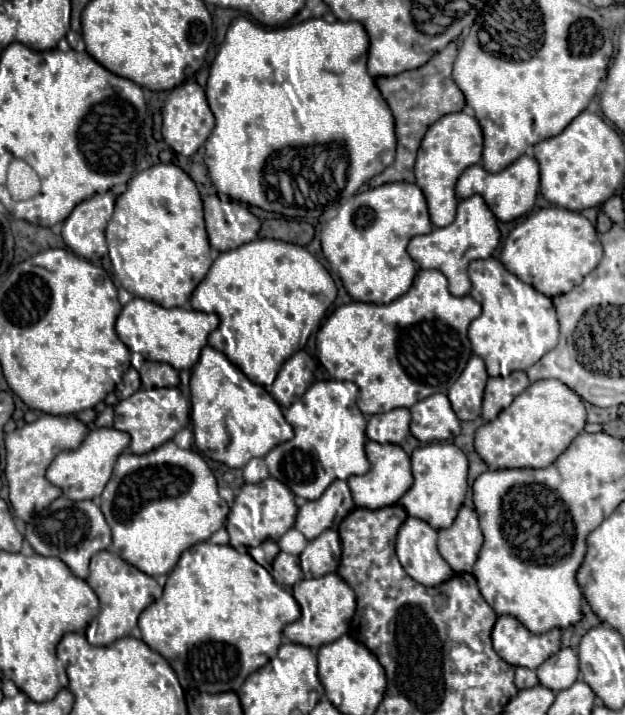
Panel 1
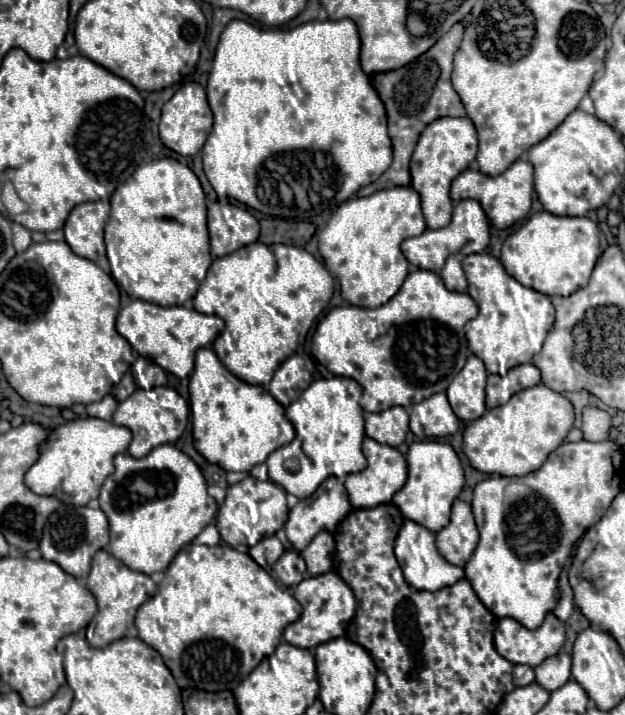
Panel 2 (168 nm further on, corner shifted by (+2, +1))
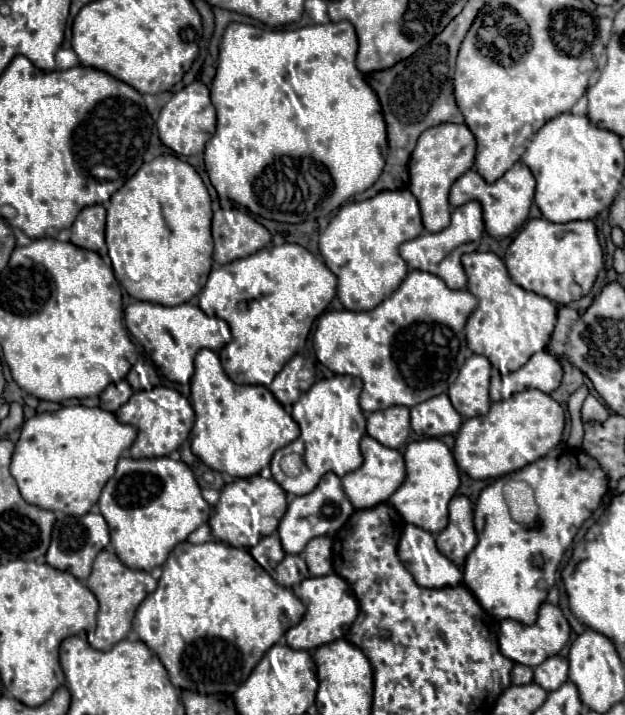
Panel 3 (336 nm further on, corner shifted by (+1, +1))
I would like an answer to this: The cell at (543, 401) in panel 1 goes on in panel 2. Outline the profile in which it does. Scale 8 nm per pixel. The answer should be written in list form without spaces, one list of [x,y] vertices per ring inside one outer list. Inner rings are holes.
[[[546,385],[522,389],[512,395],[506,405],[486,411],[464,429],[462,451],[470,465],[482,473],[498,473],[504,477],[528,475],[546,461],[546,457],[566,439],[574,423],[574,407],[560,393]]]

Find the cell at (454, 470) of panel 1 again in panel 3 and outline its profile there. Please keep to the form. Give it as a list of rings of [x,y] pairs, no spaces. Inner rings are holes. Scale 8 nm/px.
[[[421,439],[407,445],[405,465],[407,465],[407,477],[403,485],[397,489],[397,493],[393,493],[389,503],[401,513],[401,517],[407,523],[417,525],[429,533],[443,531],[445,525],[449,523],[447,505],[451,497],[457,493],[461,483],[453,453],[439,439]]]

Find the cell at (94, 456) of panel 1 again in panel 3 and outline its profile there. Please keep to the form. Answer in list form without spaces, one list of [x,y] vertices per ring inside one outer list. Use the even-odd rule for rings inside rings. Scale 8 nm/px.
[[[79,405],[79,407],[63,407],[55,413],[39,413],[23,423],[11,461],[11,475],[15,477],[19,491],[27,503],[33,503],[49,511],[63,511],[67,515],[85,515],[97,503],[105,481],[113,477],[119,457],[127,447],[133,445],[135,437],[137,431],[131,425],[119,423],[113,413],[103,411],[99,407],[91,409]]]

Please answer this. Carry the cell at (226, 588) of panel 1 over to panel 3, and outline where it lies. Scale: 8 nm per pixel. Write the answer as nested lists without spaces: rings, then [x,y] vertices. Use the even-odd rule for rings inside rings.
[[[185,541],[179,543],[165,561],[159,587],[139,605],[133,619],[133,631],[159,655],[177,689],[233,693],[243,681],[247,681],[259,659],[285,635],[285,629],[301,621],[303,615],[305,605],[289,589],[279,587],[247,551],[217,541],[207,541],[203,545],[191,545]]]

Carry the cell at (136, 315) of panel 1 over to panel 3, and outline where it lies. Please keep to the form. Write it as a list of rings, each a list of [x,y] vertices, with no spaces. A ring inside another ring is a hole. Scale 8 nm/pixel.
[[[133,301],[125,309],[125,327],[129,335],[143,345],[145,353],[151,357],[155,367],[175,383],[189,383],[193,377],[193,361],[199,349],[221,349],[225,345],[217,329],[217,319],[205,315],[199,307],[191,303],[165,307],[145,301]]]

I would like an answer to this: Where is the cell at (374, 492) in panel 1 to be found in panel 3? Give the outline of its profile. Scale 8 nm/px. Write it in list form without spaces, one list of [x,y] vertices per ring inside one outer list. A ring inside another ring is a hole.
[[[369,435],[361,439],[361,453],[365,459],[363,465],[357,471],[351,471],[343,477],[343,489],[355,509],[369,509],[373,505],[389,501],[389,497],[399,489],[401,481],[405,481],[405,461],[397,449],[383,447]]]

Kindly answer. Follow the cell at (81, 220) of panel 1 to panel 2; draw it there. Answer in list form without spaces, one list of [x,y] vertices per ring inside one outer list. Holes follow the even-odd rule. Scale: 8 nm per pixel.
[[[90,201],[76,205],[64,225],[66,241],[80,257],[96,261],[106,255],[104,249],[104,225],[108,221],[110,207],[104,201]]]

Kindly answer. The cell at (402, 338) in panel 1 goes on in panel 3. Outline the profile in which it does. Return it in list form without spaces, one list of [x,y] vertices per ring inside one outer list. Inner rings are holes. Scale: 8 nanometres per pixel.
[[[409,271],[399,289],[387,297],[381,305],[371,311],[327,311],[319,317],[319,329],[313,335],[313,347],[317,355],[317,335],[319,335],[319,363],[323,363],[333,373],[353,375],[363,381],[363,393],[359,405],[363,411],[379,411],[391,405],[413,407],[429,397],[441,395],[457,379],[457,373],[465,359],[471,355],[465,343],[465,321],[477,307],[477,299],[461,289],[449,289],[437,275],[425,271]]]

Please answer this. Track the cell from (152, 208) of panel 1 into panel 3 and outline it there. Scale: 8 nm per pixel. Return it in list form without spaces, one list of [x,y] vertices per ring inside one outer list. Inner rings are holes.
[[[159,155],[155,157],[153,161],[149,163],[143,163],[139,167],[139,171],[119,189],[111,195],[111,205],[107,207],[107,247],[109,247],[109,257],[111,257],[111,263],[113,263],[113,271],[115,271],[115,277],[119,281],[119,285],[135,299],[139,301],[149,301],[149,303],[159,303],[159,305],[181,305],[181,303],[187,303],[191,297],[195,297],[205,281],[207,281],[207,275],[211,271],[211,265],[213,265],[213,239],[211,239],[211,199],[207,189],[205,189],[205,183],[201,181],[199,173],[185,161],[177,159],[175,155]]]

